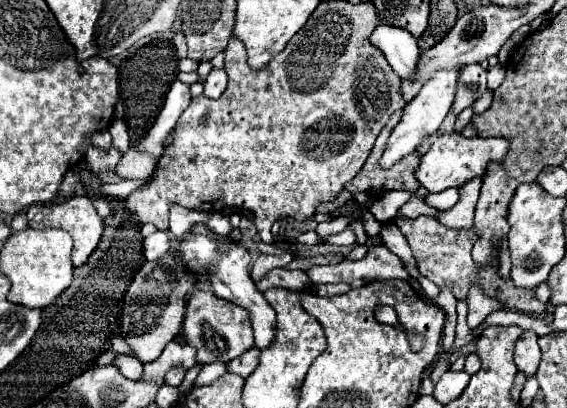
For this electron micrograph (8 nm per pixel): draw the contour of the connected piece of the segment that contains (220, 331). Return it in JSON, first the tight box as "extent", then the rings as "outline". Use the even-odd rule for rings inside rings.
{"extent":[181,291,255,363],"outline":[[[195,291],[187,305],[187,317],[183,323],[181,343],[187,343],[197,349],[199,363],[231,361],[255,345],[249,313],[243,311],[243,307],[237,307],[235,303],[215,297],[211,291]]]}

